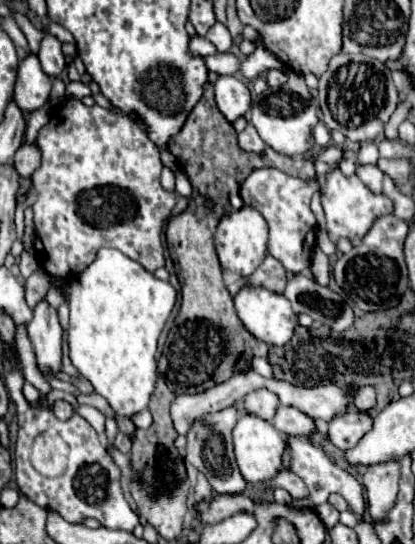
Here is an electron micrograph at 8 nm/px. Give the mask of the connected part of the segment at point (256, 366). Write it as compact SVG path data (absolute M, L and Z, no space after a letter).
M259 357L253 359L251 369L253 369L255 373L259 373L261 377L265 377L265 379L273 379L273 369L271 369L271 365L269 365L267 359L259 359Z

